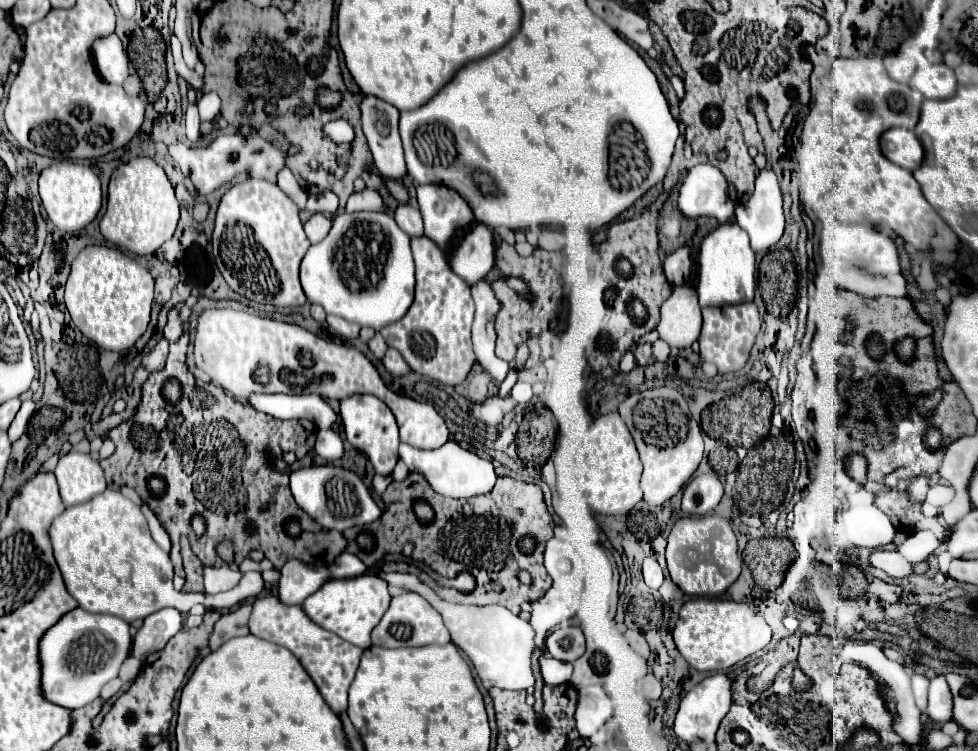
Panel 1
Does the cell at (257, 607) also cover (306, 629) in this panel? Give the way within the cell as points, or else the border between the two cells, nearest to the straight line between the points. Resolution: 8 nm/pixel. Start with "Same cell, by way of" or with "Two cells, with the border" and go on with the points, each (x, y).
Same cell, by way of (283, 615)

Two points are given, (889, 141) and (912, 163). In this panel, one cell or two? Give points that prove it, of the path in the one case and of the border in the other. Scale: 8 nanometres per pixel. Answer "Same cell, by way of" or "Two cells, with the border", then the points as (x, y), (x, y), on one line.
Same cell, by way of (895, 156)

